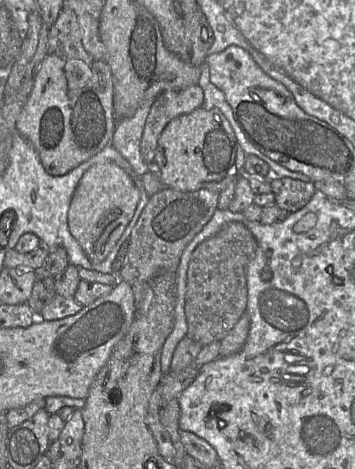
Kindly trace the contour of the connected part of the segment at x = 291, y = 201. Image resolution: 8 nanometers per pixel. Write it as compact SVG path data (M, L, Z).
M272 176L270 184L275 204L289 213L303 208L316 192L312 181L304 182L288 177Z

